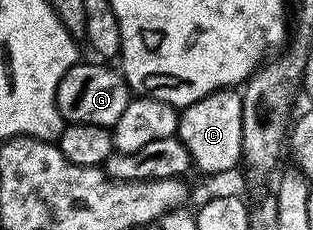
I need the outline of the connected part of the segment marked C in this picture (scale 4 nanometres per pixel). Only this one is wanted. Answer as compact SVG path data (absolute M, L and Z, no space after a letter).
M237 90L214 91L200 101L181 108L178 133L194 167L206 175L222 175L242 162L242 96Z

